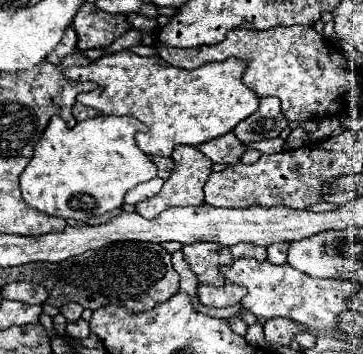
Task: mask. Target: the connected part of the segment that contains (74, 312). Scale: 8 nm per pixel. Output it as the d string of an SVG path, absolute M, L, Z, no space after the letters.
M68 302L68 304L64 304L62 308L60 308L60 314L68 320L68 322L76 322L78 318L80 318L80 314L82 314L82 306L80 304L76 304L76 302Z

